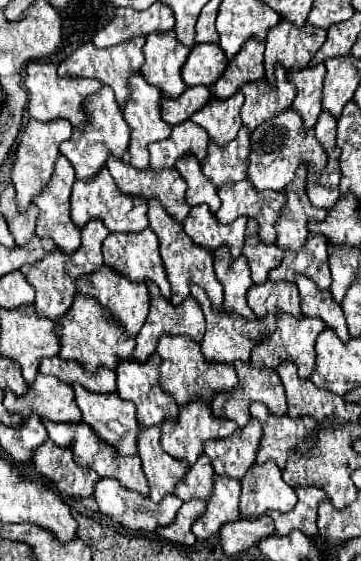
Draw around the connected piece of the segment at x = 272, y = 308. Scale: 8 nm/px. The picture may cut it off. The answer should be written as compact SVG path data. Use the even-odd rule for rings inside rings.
M263 283L251 285L247 291L247 303L257 317L267 313L277 315L279 311L301 317L299 309L299 291L295 283Z

